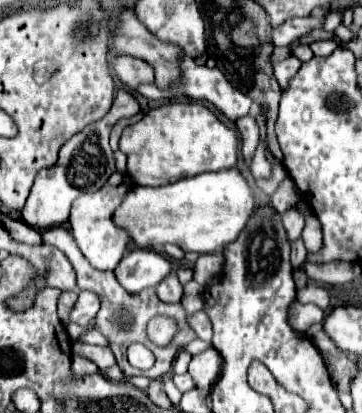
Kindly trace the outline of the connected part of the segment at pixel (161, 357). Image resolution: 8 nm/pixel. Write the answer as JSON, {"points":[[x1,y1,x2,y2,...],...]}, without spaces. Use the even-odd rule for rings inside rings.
{"points":[[54,226,50,230,40,230,40,238,44,244,50,244,50,246,56,246,58,250,62,250,66,254,66,258,70,260,74,272,76,272,76,278,78,278,78,290,90,290,94,294,98,294,100,298,100,312,96,316,96,328,106,336,112,352,114,352,114,358,116,358,116,364,120,366,120,370,128,376,128,374,144,374,144,372,134,372,134,368,128,364,126,360,126,348,132,344,132,342,140,342,144,346,148,346,152,352,156,352,156,370,154,370,154,378,160,378,164,376,168,370,170,370,170,364,174,360,174,356,178,354,178,350,182,348,184,342,174,340,170,346,166,348,158,348,154,346,148,336,146,336,146,324,152,316,158,316,158,314,166,314,166,316,172,316,172,318,178,318,180,310,178,310,178,304,162,304,154,292,154,288,146,288,146,292,138,292,138,296,126,292,112,270,96,270,90,266,90,262,82,256,78,244,74,244,74,236,70,236,70,230,64,228,64,226]]}

